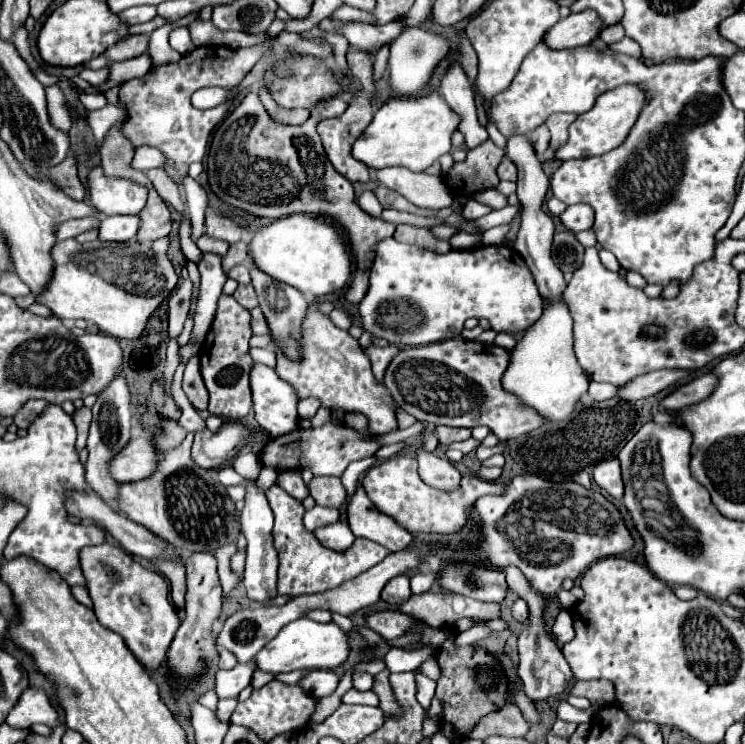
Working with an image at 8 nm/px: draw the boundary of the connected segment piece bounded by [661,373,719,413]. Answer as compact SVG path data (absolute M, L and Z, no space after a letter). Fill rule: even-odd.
M699 373L697 377L693 377L693 381L689 381L683 387L677 387L673 393L669 393L661 407L675 413L683 407L691 407L695 403L701 403L703 399L707 399L711 395L711 391L715 391L719 379L713 373Z

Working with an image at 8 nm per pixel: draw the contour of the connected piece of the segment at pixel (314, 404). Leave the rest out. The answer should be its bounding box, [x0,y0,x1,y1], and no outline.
[299,399,321,419]

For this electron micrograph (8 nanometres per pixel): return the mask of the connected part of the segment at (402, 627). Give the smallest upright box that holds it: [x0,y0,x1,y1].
[369,611,413,639]

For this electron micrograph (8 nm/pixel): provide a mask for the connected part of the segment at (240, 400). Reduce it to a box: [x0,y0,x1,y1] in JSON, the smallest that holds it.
[199,293,253,419]

